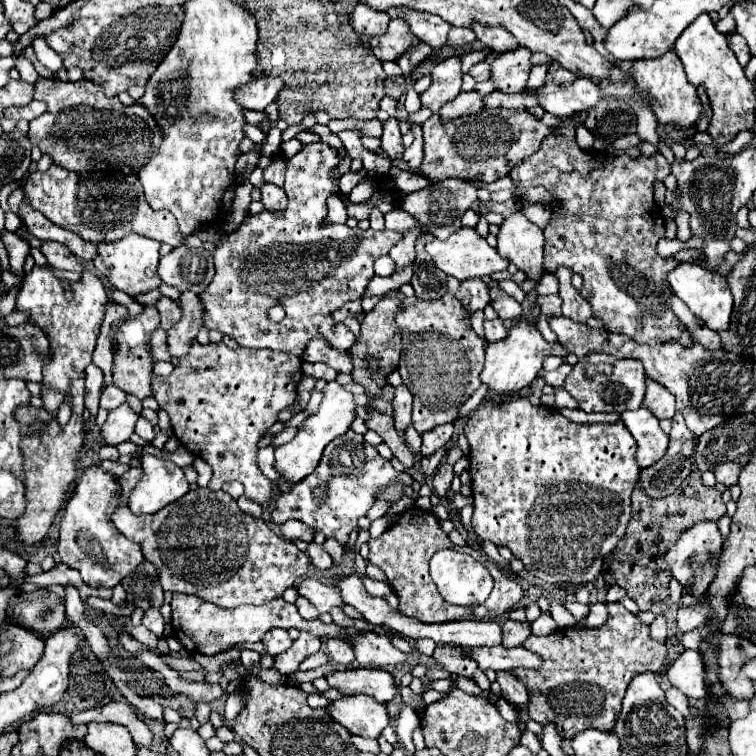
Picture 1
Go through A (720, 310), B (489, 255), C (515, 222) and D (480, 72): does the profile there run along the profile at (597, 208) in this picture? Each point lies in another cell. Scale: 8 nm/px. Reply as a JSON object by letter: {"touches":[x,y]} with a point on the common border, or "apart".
{"A":{"touches":[667,275]},"B":"apart","C":{"touches":[543,251]},"D":"apart"}

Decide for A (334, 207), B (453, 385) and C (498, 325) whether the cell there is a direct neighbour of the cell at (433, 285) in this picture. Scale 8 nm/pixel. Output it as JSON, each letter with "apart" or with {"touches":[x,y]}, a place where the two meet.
{"A":"apart","B":{"touches":[431,300]},"C":"apart"}

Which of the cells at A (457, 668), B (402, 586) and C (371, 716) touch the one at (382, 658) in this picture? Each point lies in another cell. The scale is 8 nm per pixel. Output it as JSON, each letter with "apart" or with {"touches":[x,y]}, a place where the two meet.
{"A":"apart","B":"apart","C":"apart"}

